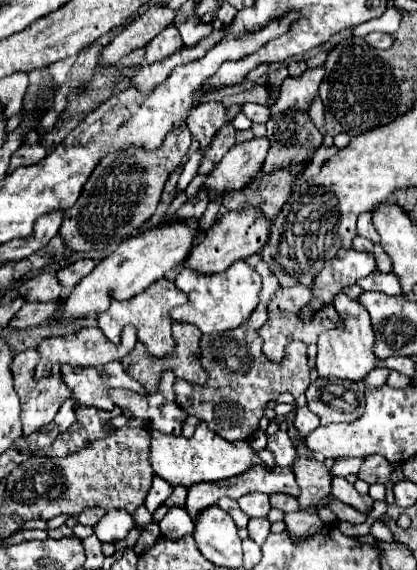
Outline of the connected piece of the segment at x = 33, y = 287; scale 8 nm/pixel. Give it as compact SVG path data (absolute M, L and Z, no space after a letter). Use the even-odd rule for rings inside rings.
M42 272L22 282L18 292L28 302L54 302L64 298L64 286L60 286L56 274L50 274L50 272Z

